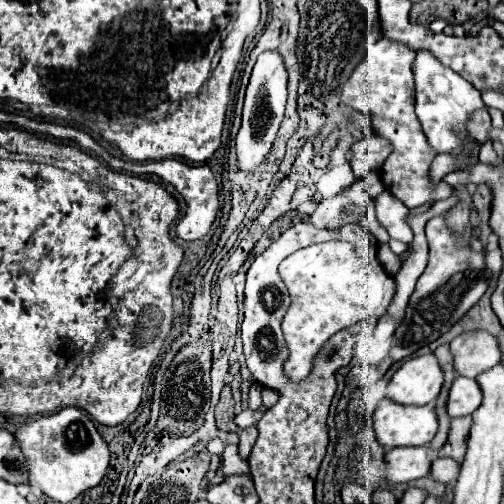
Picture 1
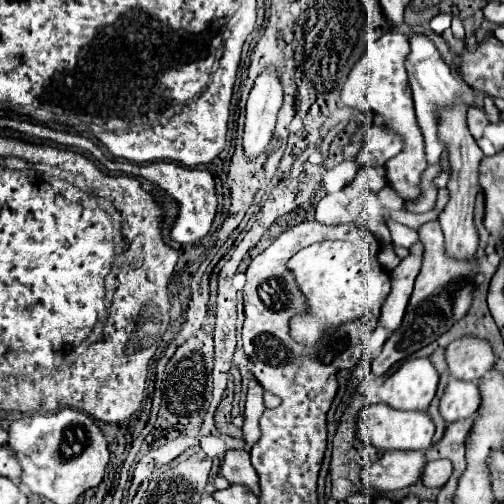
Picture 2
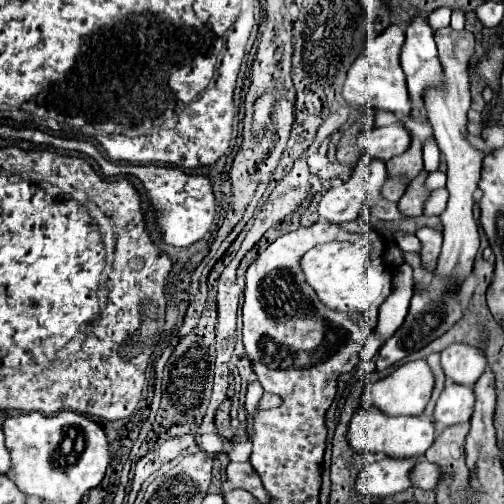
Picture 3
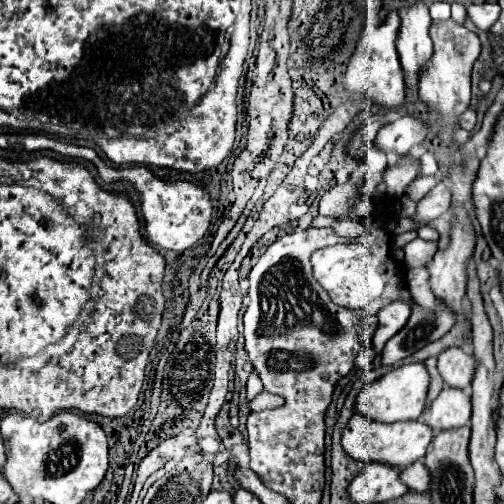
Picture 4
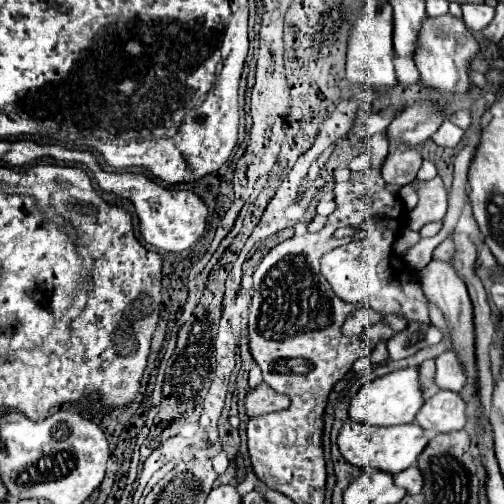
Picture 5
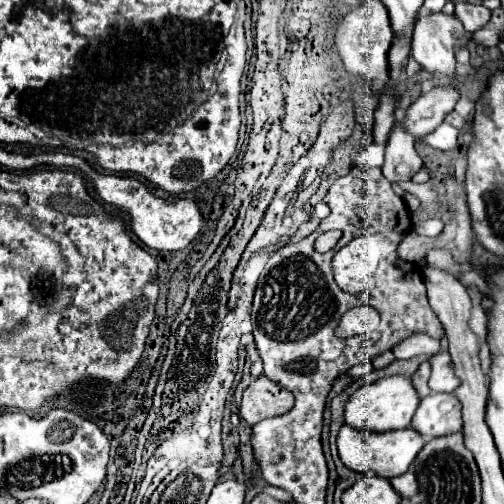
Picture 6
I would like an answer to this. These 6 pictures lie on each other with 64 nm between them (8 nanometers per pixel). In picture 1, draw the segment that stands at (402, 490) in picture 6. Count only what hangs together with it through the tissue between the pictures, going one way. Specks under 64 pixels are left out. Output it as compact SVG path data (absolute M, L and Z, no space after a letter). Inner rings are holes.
M436 458L432 462L430 474L438 482L454 482L456 476L460 476L460 468L462 468L462 464L456 462L456 460L452 460L452 458Z

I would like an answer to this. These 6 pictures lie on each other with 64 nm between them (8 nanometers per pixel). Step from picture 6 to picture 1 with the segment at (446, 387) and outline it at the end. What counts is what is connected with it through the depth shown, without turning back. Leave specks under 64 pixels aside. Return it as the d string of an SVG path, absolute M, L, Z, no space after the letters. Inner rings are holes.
M470 330L450 342L454 354L454 368L460 376L476 378L486 368L502 360L498 340L486 330Z

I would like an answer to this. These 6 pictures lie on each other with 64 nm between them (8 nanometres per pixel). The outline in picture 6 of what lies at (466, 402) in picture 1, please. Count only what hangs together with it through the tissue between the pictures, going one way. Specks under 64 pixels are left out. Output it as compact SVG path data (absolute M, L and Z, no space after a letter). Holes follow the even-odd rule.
M430 394L420 400L420 406L412 418L412 428L418 430L424 440L446 436L462 430L462 408L454 394Z

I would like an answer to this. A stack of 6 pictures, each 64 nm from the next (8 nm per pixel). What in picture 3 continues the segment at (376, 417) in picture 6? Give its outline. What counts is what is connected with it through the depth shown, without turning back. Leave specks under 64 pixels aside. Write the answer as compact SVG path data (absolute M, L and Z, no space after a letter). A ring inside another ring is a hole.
M412 360L406 362L402 366L398 366L390 376L378 380L372 386L372 392L364 392L364 408L376 406L380 410L384 410L390 416L418 416L424 412L430 396L432 396L432 388L434 388L434 376L432 370L428 368L426 360Z

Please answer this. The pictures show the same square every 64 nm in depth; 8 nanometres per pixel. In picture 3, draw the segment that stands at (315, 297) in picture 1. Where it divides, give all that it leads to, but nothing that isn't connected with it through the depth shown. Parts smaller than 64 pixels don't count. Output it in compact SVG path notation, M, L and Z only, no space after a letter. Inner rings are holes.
M360 234L353 235L352 243L333 241L310 248L300 258L300 270L304 272L308 284L314 288L318 300L326 308L332 308L334 312L369 315L369 310L378 309L379 311L379 307L383 303L383 298L380 296L384 290L386 276L374 264L370 248L360 246Z

